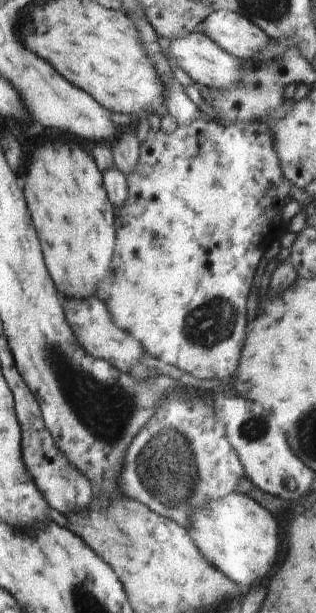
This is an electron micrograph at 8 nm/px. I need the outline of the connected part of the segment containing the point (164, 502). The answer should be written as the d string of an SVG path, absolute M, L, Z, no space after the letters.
M175 386L167 391L167 397L129 444L122 459L117 483L118 491L123 496L139 501L151 511L187 529L190 526L190 515L197 508L203 507L212 499L235 492L239 479L246 474L234 447L225 435L224 426L214 418L212 400L202 399L195 394L194 398L181 395L177 393L178 388L181 387Z

